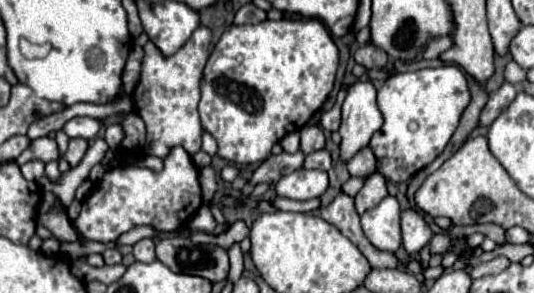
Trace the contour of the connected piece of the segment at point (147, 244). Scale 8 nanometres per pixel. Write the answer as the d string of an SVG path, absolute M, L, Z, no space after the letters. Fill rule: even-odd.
M140 239L140 241L134 245L134 257L136 257L136 261L142 261L142 263L154 261L154 259L156 259L154 241L152 241L152 239Z

